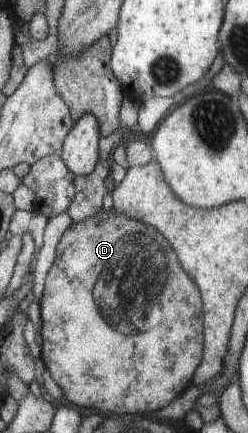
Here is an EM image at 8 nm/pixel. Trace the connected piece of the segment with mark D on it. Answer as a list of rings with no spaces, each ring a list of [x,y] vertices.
[[[110,208],[110,212],[106,213],[100,209],[95,211],[90,217],[84,218],[79,222],[71,222],[66,227],[64,233],[60,236],[58,243],[55,247],[55,258],[49,267],[49,271],[46,274],[43,283],[43,292],[39,301],[39,316],[41,332],[39,333],[42,339],[40,359],[43,362],[44,368],[49,371],[50,377],[55,381],[56,385],[60,387],[60,391],[66,399],[67,403],[77,405],[82,410],[90,411],[96,409],[96,411],[104,411],[106,409],[106,415],[108,413],[155,413],[159,409],[166,407],[174,397],[182,394],[190,385],[191,379],[196,367],[201,360],[203,350],[203,319],[202,319],[202,302],[199,294],[198,286],[192,281],[192,278],[188,277],[188,274],[182,269],[182,266],[177,260],[177,255],[174,253],[170,244],[166,241],[166,238],[156,231],[152,226],[142,223],[142,220],[135,220],[129,218],[126,214],[120,214],[115,212],[114,208]]]

